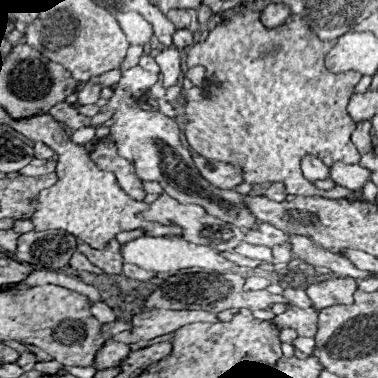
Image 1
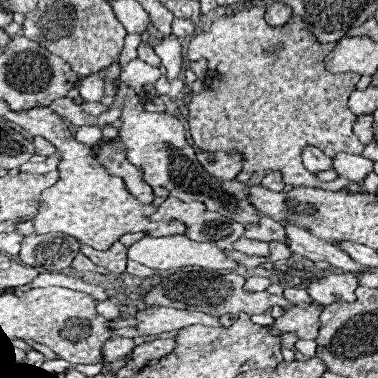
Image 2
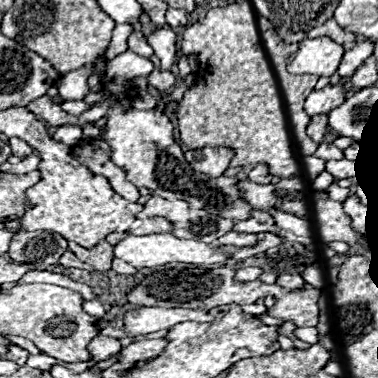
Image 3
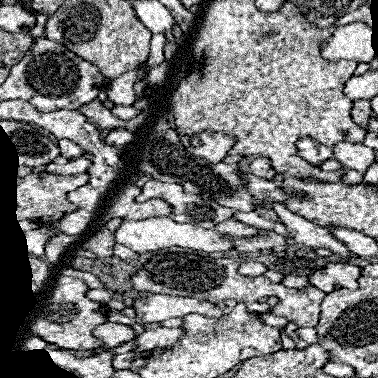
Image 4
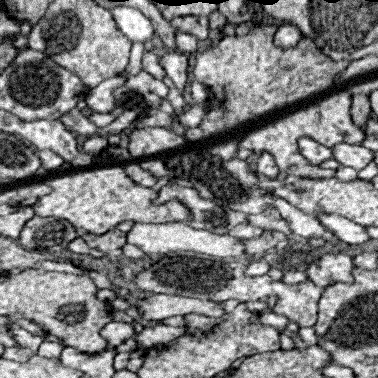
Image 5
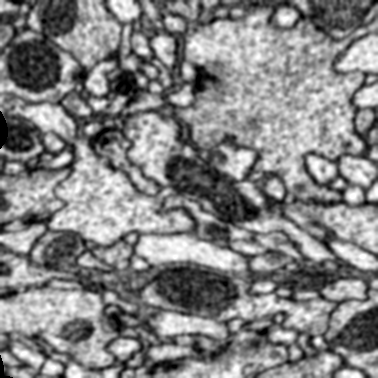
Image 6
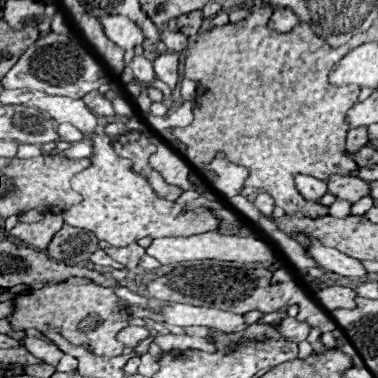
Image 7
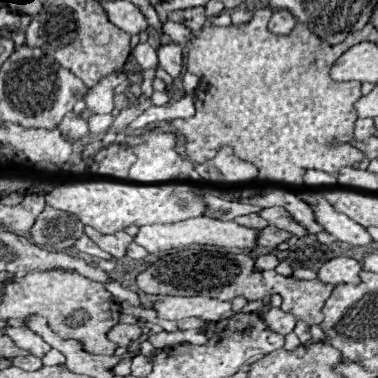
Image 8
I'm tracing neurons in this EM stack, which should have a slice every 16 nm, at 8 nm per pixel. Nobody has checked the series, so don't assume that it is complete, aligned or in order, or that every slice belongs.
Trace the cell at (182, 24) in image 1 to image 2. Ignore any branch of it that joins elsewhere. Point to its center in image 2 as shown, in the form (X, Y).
(180, 8)

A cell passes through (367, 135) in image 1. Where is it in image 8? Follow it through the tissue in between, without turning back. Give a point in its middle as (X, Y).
(365, 128)

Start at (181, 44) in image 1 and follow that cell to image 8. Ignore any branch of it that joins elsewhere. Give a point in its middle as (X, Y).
(179, 34)

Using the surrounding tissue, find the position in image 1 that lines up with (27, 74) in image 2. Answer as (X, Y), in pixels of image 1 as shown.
(29, 82)

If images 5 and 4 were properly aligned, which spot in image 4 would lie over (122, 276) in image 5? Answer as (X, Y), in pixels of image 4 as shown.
(115, 276)

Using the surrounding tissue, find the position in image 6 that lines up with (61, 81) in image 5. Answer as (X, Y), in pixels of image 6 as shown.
(59, 63)

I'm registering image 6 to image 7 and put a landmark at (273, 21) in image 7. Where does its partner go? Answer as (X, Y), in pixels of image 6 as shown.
(277, 17)

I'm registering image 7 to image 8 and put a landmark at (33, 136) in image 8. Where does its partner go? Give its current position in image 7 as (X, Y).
(59, 101)

